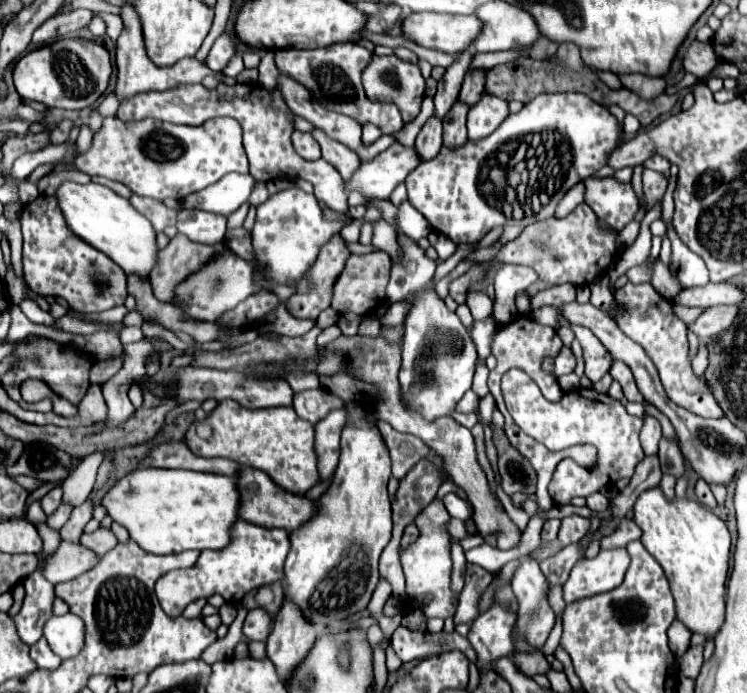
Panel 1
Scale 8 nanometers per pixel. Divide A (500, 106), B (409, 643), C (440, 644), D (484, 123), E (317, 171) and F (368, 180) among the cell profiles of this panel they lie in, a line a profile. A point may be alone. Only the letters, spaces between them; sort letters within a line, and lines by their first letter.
A D
B C
E
F

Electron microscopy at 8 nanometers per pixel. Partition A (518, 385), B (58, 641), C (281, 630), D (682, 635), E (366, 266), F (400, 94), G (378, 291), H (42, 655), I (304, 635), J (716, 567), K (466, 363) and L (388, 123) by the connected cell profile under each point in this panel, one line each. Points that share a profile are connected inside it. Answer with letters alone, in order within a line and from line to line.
A
B
C I
D
E G
F
H
J
K
L

